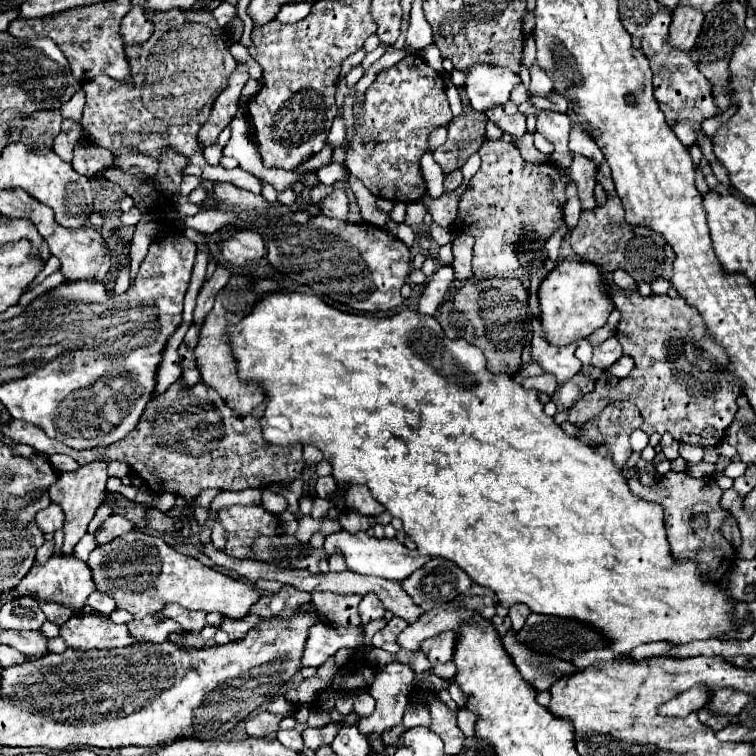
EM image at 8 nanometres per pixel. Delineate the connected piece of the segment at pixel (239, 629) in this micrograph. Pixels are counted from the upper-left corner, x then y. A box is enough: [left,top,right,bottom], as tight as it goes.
[219,615,261,641]

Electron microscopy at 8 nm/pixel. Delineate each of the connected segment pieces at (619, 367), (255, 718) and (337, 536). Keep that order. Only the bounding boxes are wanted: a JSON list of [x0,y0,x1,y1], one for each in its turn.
[[605,355,635,379],[245,711,283,737],[325,531,427,581]]

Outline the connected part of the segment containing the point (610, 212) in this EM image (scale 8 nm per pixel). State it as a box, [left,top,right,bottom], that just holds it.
[571,163,675,283]

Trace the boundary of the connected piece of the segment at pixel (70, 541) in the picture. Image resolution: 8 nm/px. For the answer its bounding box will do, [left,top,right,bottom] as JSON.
[49,461,109,555]

